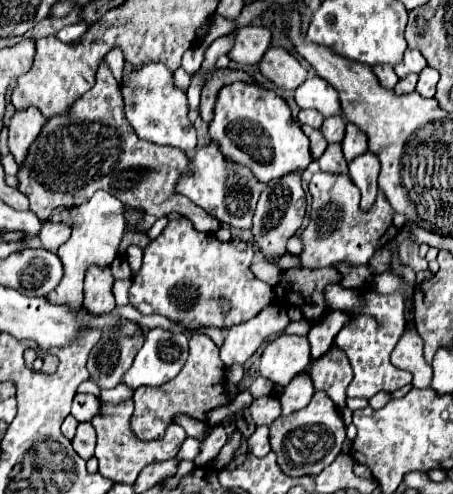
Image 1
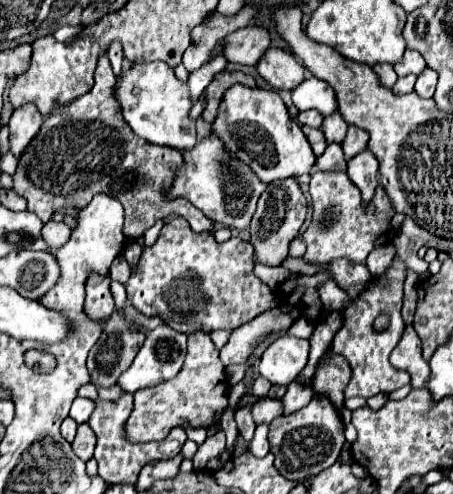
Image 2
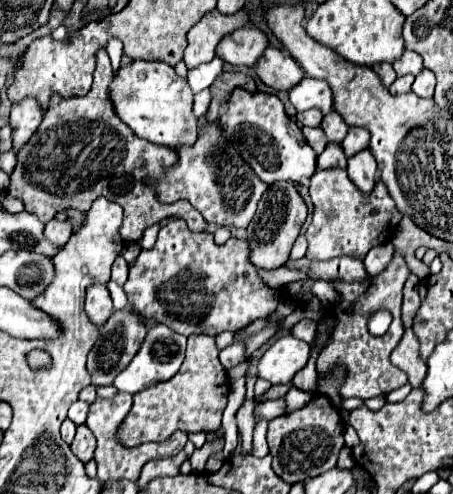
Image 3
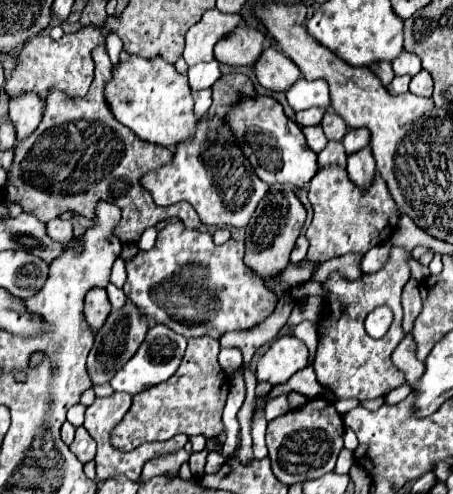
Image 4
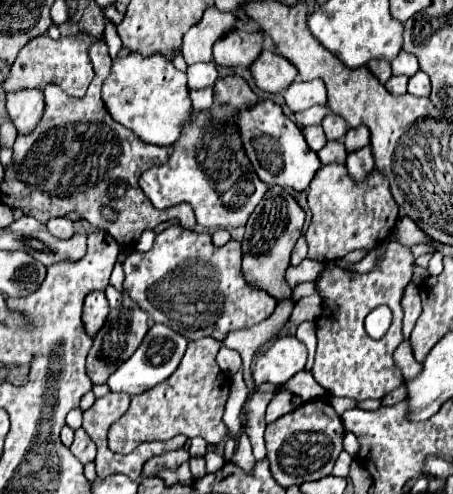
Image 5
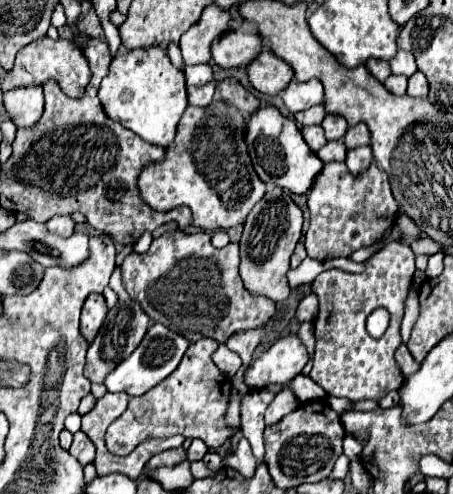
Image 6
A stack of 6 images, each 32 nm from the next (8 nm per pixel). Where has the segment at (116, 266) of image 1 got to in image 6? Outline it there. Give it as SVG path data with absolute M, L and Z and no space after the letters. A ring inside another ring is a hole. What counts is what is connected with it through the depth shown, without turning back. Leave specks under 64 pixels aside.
M120 268L114 270L114 274L110 278L110 288L118 294L118 304L108 312L98 336L90 344L88 354L86 354L86 368L84 368L84 376L90 382L98 382L98 384L102 384L104 378L108 376L108 372L112 372L112 368L116 368L124 358L128 358L136 350L136 346L140 344L140 340L144 338L144 334L150 326L150 318L144 314L140 304L136 304L136 300L132 300L126 294L122 280L120 280Z

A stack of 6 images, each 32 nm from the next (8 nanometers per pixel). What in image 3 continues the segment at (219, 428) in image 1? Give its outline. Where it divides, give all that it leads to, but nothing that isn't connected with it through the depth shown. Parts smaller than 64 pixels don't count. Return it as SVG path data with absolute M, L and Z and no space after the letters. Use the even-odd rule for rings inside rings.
M217 436L212 442L207 441L200 450L196 450L190 456L190 464L192 464L192 472L195 474L202 474L205 471L205 465L208 457L222 451L224 446L224 437Z

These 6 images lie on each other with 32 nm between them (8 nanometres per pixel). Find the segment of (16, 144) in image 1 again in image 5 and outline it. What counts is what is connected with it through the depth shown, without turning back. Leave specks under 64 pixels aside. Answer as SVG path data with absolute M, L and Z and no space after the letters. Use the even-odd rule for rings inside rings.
M42 90L8 92L6 110L14 126L20 130L20 134L26 134L40 122L40 116L44 112L44 94Z

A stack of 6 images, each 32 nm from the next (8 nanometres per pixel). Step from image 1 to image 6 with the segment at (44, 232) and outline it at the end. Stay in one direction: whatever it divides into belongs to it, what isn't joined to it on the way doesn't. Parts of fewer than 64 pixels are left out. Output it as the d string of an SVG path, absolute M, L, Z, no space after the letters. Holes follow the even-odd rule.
M54 216L46 222L48 230L54 232L54 234L60 234L60 236L72 236L74 234L74 226L76 222L72 220L72 216Z

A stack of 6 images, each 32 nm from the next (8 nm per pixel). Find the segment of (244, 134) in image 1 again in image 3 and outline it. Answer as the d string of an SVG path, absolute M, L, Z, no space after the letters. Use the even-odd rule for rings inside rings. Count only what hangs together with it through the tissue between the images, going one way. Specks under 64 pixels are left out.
M236 88L230 96L226 114L220 118L220 126L228 130L228 136L232 134L232 140L238 146L242 146L248 164L266 184L300 184L302 178L310 178L316 172L316 152L304 140L300 126L286 116L282 102L274 94L252 94L242 88Z

